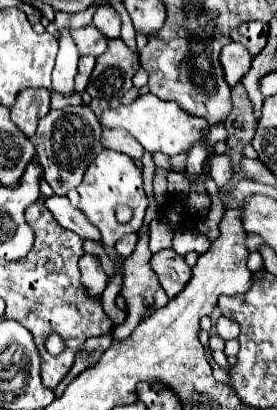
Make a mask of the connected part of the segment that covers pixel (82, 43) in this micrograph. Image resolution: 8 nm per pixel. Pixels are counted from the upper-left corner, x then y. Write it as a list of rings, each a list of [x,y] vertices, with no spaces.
[[[84,26],[78,28],[76,32],[72,32],[72,36],[76,36],[76,44],[80,48],[80,54],[92,54],[92,56],[100,56],[108,50],[108,38],[100,34],[98,28]]]

